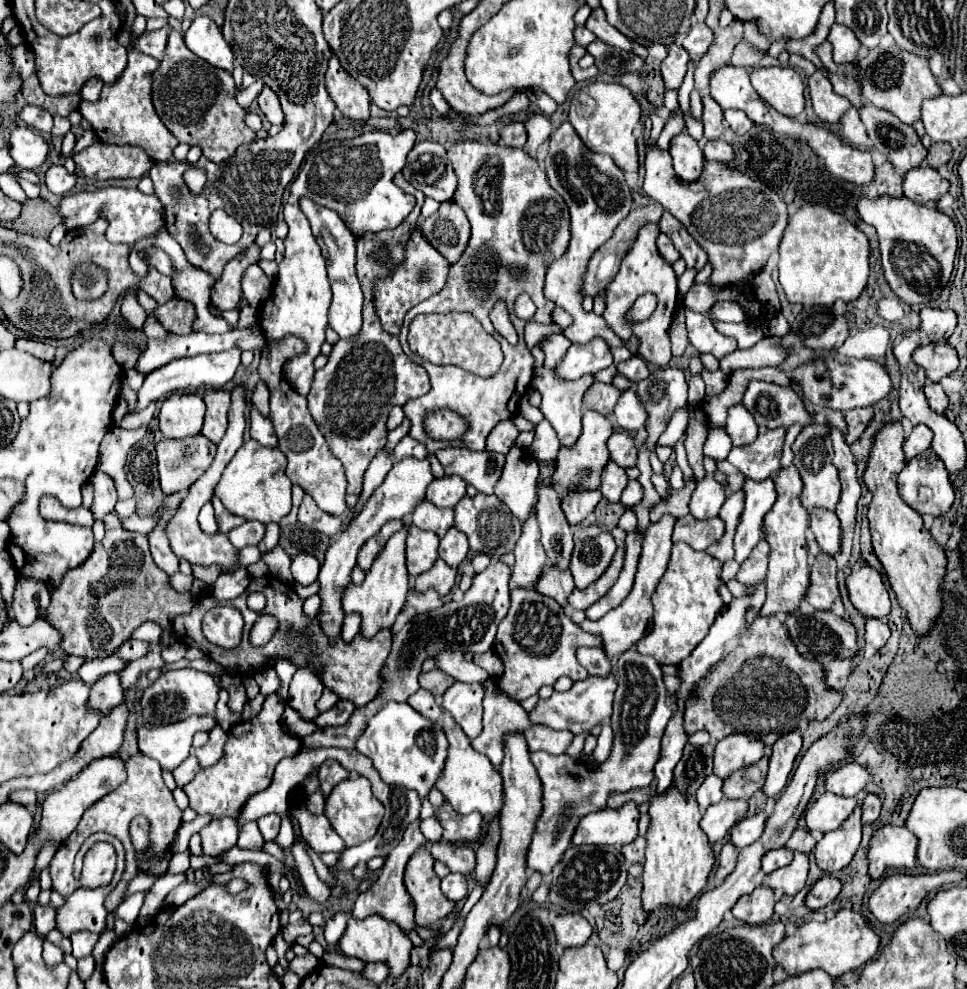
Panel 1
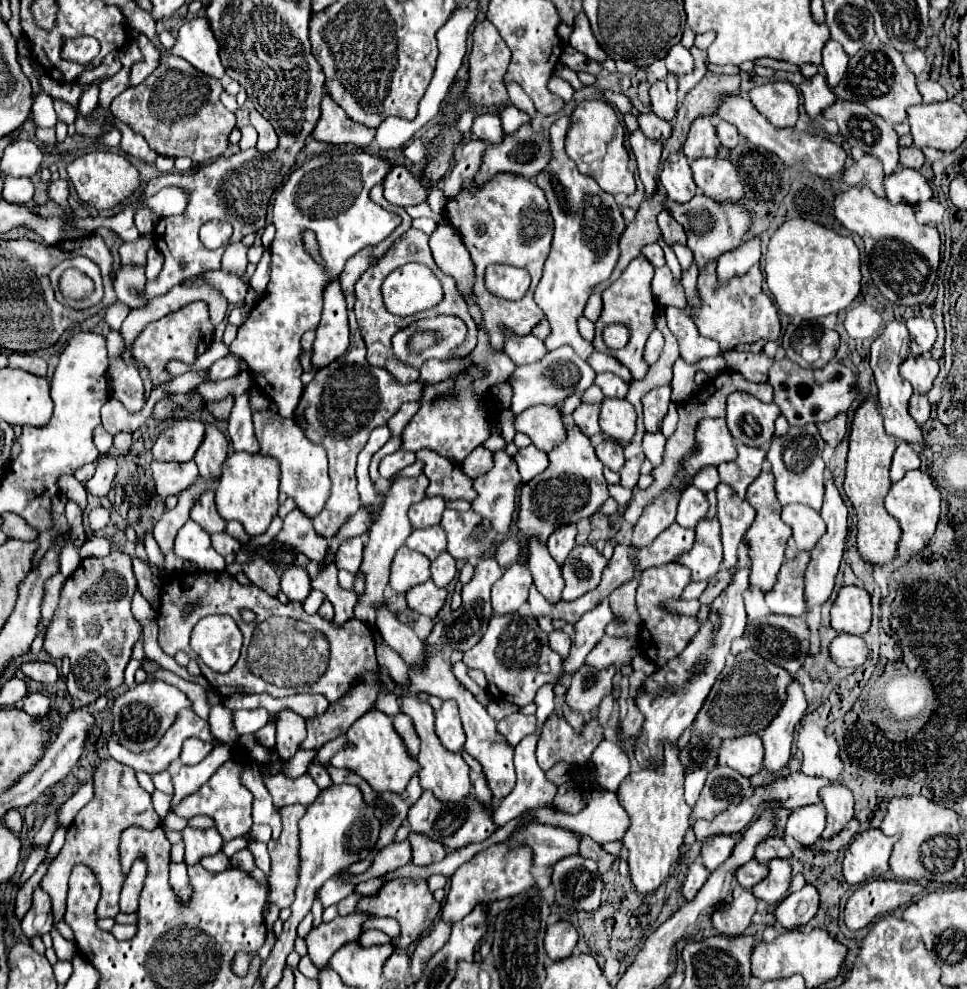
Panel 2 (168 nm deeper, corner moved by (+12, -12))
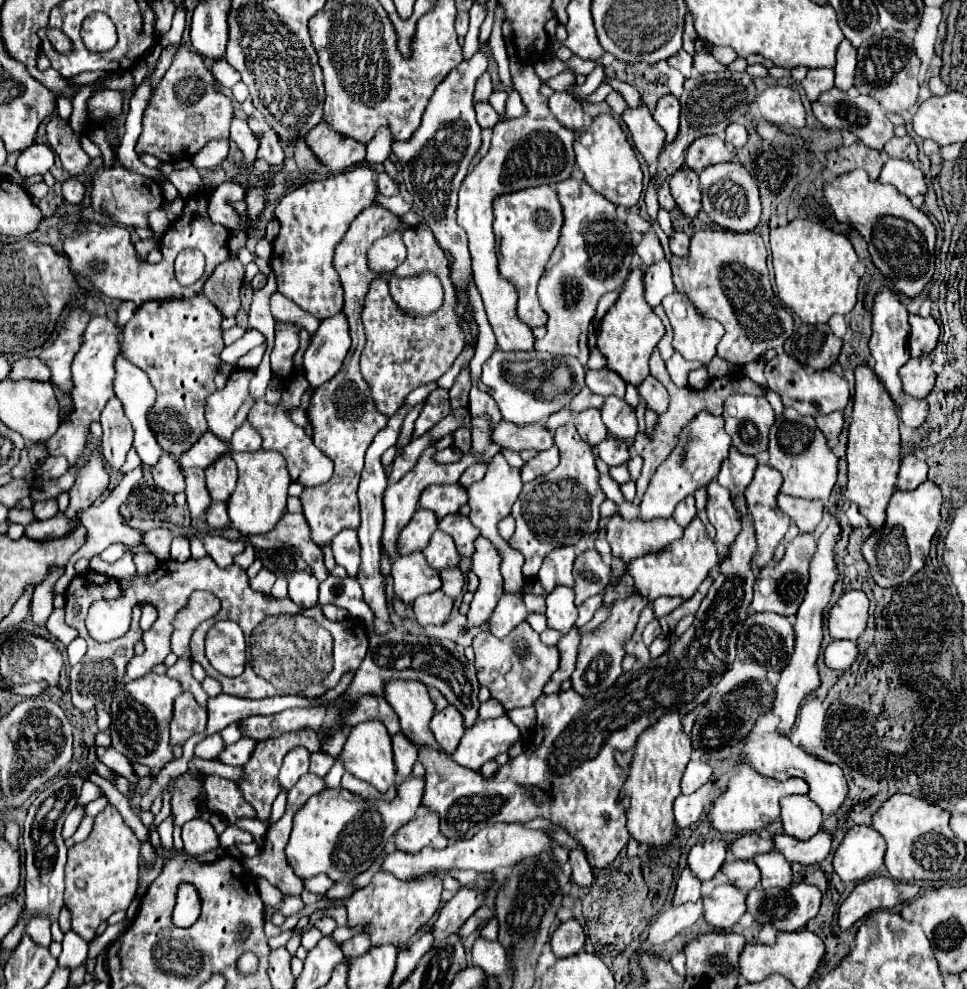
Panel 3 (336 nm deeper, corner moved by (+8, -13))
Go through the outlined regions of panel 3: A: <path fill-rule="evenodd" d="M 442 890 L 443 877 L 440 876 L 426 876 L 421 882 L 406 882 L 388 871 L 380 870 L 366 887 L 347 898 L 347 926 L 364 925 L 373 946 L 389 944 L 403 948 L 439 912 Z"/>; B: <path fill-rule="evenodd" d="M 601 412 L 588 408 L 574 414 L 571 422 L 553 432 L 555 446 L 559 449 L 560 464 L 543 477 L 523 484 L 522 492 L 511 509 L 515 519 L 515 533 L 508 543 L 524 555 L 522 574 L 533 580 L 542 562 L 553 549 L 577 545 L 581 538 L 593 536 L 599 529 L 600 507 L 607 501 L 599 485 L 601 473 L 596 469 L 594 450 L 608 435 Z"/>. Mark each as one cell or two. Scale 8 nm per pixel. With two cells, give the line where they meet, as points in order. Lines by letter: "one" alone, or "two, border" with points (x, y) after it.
A: one
B: two, border (572, 421), (576, 431), (593, 449)

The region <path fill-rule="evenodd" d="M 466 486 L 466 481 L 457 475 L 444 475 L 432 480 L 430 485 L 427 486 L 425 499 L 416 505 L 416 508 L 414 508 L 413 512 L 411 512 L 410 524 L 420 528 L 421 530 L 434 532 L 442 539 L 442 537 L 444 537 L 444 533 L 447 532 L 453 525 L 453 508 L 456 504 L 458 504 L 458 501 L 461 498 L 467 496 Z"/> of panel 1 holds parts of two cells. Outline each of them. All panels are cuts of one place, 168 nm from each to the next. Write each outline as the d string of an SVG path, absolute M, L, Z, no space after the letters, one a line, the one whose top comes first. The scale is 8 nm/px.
M457 475L435 478L427 486L425 500L440 508L454 508L466 493L466 481Z
M424 499L411 512L410 524L421 530L434 532L442 539L444 533L453 525L453 517L453 508L440 508Z

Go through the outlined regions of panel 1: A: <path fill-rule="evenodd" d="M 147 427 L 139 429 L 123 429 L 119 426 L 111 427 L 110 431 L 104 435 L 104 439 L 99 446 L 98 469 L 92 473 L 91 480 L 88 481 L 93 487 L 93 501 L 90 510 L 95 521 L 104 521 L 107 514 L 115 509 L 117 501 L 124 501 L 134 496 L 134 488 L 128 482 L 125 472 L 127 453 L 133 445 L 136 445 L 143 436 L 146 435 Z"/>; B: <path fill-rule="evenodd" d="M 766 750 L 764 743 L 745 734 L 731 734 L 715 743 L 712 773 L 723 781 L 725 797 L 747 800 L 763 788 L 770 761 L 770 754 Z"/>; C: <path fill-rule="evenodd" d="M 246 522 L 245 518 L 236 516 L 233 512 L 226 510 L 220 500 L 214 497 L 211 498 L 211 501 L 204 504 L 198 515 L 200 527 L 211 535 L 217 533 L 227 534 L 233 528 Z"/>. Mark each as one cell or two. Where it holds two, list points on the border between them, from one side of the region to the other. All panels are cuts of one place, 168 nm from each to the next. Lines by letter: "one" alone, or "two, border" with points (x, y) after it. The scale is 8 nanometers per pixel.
A: two, border (98, 469), (114, 484), (117, 500)
B: two, border (765, 751), (758, 759), (751, 764), (740, 767), (723, 781)
C: two, border (211, 500), (214, 519), (219, 532)

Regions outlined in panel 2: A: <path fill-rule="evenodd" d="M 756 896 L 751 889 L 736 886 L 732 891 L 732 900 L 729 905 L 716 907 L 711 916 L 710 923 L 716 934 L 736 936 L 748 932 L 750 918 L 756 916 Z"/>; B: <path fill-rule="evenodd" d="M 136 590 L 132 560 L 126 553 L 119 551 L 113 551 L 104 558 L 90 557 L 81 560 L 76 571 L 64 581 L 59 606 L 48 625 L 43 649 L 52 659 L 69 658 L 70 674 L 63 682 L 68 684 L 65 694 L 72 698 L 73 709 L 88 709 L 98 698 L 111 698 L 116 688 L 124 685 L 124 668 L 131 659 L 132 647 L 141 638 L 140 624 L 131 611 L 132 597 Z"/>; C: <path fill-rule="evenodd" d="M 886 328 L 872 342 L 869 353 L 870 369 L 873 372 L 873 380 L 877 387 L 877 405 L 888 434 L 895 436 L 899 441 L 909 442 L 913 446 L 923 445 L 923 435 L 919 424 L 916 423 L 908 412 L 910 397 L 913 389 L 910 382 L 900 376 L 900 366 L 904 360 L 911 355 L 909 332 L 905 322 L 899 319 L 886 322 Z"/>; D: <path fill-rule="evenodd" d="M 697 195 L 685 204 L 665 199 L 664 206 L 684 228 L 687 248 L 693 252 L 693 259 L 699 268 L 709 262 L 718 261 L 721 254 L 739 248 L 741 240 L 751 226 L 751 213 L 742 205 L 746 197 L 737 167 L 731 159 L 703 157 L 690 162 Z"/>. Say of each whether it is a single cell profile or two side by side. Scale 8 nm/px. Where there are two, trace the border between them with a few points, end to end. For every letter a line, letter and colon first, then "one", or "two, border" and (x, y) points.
A: one
B: one
C: one
D: two, border (698, 192), (703, 193), (716, 202), (739, 202), (741, 204)

